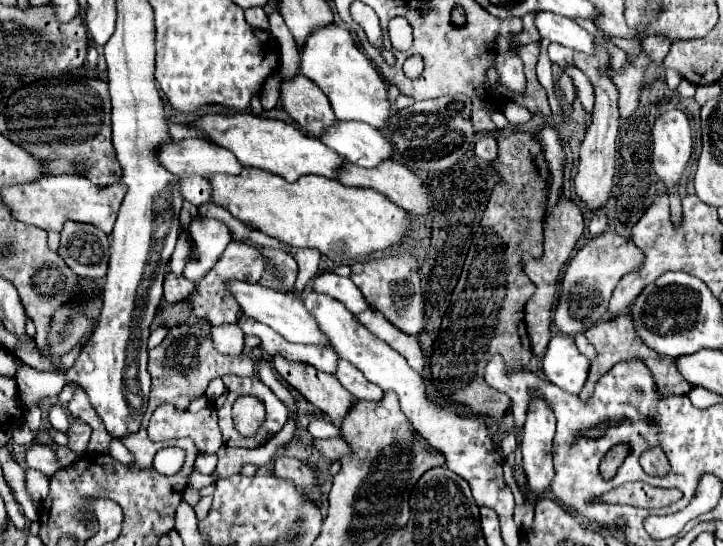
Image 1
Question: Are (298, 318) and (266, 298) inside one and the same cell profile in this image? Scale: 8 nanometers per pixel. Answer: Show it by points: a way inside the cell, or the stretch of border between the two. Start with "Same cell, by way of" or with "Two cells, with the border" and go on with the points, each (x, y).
Same cell, by way of (282, 312)

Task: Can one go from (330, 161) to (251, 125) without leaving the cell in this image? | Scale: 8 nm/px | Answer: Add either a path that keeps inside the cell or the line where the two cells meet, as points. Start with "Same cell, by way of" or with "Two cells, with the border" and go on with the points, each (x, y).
Same cell, by way of (316, 154), (286, 148)

